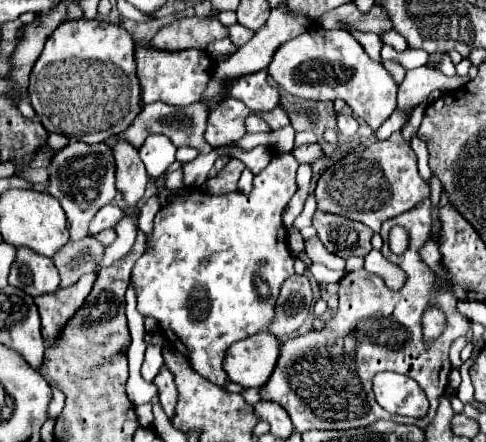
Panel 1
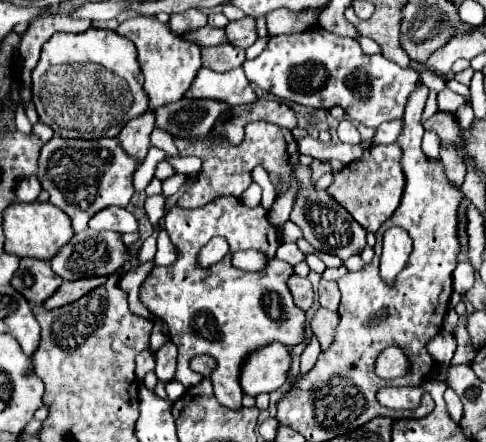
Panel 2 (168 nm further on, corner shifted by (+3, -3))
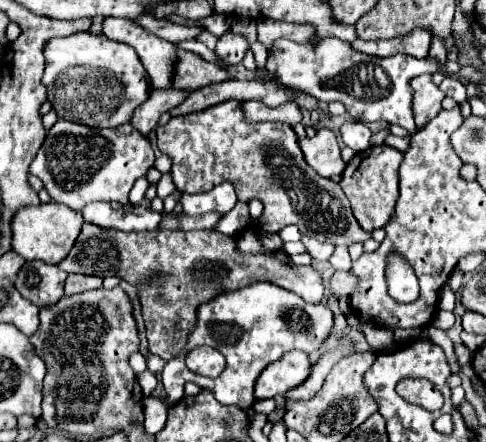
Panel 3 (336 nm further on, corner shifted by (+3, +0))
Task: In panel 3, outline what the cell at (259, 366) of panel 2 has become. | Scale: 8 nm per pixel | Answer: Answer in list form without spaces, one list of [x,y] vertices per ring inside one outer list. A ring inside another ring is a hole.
[[[289,351],[285,357],[267,365],[261,371],[261,377],[255,381],[255,399],[271,399],[279,393],[287,393],[289,389],[303,383],[309,375],[311,363],[307,353],[303,351]]]

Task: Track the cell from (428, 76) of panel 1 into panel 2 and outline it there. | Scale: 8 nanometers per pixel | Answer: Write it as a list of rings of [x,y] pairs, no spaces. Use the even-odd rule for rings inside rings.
[[[393,120],[389,124],[381,124],[373,136],[373,144],[393,144],[401,134],[401,120]]]

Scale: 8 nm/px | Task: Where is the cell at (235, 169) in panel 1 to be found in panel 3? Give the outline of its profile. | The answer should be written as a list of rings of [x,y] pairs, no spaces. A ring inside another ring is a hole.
[[[237,101],[173,117],[167,125],[157,127],[157,147],[173,159],[171,175],[181,193],[205,193],[229,181],[239,201],[263,201],[265,211],[259,227],[267,233],[277,233],[285,225],[297,225],[303,235],[347,247],[371,237],[353,217],[339,183],[321,177],[305,165],[295,131],[285,123],[245,123]]]

